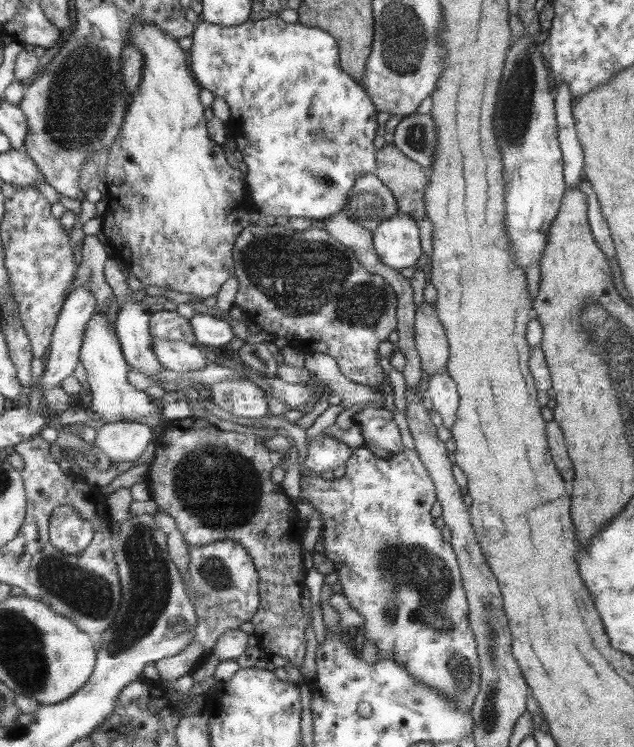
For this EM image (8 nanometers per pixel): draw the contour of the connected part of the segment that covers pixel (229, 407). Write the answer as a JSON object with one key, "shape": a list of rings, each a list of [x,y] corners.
{"shape":[[[218,382],[210,385],[210,397],[222,410],[244,418],[269,416],[269,406],[264,390],[246,382]]]}

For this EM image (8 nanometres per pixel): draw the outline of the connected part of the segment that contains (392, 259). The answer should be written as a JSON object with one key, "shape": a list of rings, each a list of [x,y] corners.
{"shape":[[[393,214],[372,233],[373,246],[380,261],[394,270],[414,267],[414,262],[422,256],[421,230],[409,214]]]}

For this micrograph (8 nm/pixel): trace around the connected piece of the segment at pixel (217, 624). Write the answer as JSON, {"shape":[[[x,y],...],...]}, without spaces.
{"shape":[[[234,539],[216,541],[206,546],[190,547],[192,561],[189,564],[191,580],[186,586],[199,617],[197,634],[191,646],[176,656],[164,658],[155,666],[161,680],[174,683],[184,674],[192,674],[212,654],[215,642],[228,629],[239,628],[259,610],[259,573],[249,552]]]}

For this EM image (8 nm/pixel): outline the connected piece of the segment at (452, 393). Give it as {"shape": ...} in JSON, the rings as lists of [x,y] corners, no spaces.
{"shape":[[[448,372],[430,376],[426,395],[432,400],[433,408],[442,416],[443,425],[451,431],[454,421],[457,419],[459,394],[457,393],[457,385],[450,378]]]}

